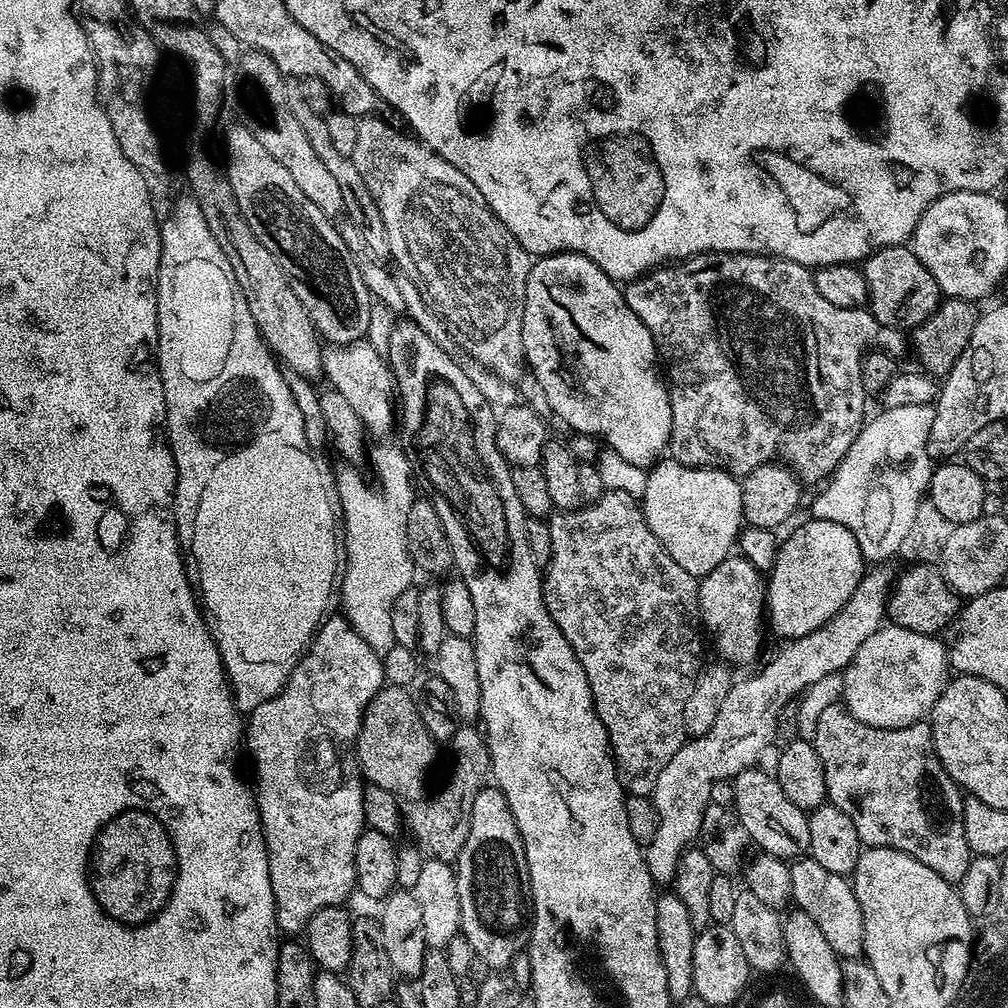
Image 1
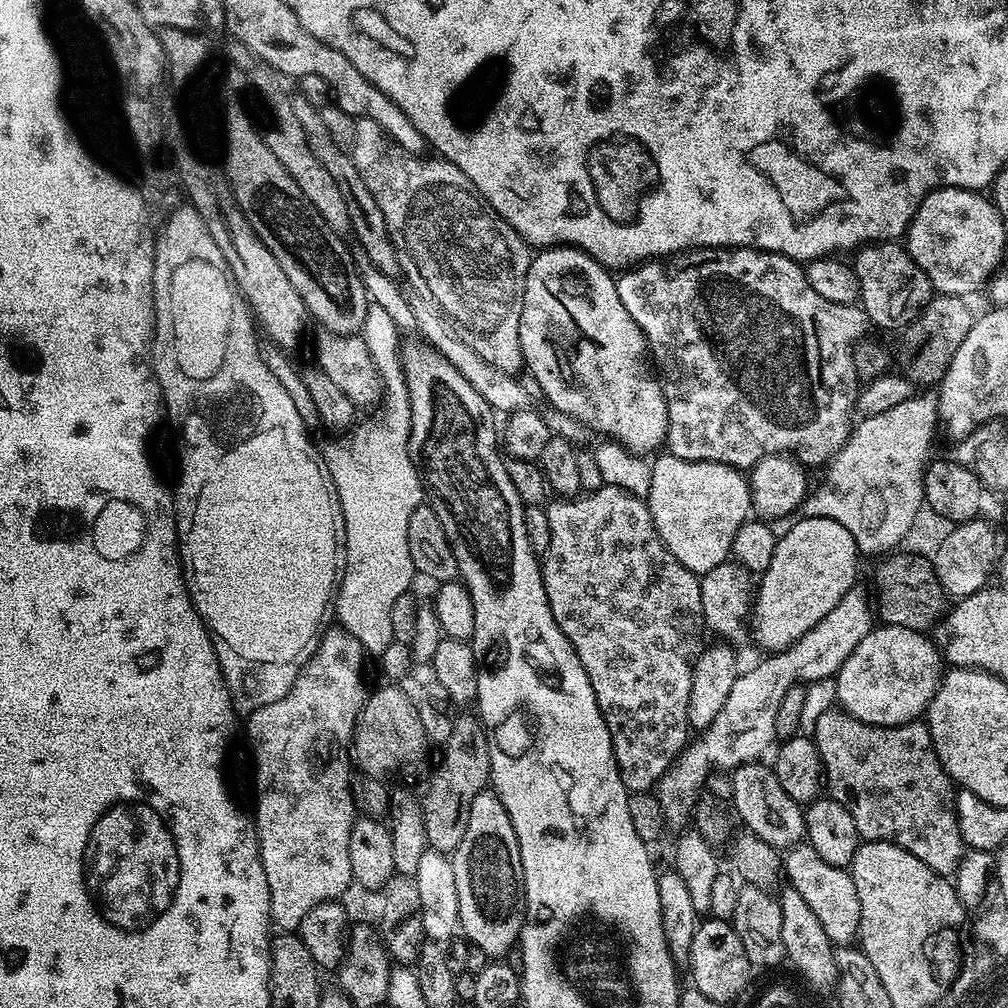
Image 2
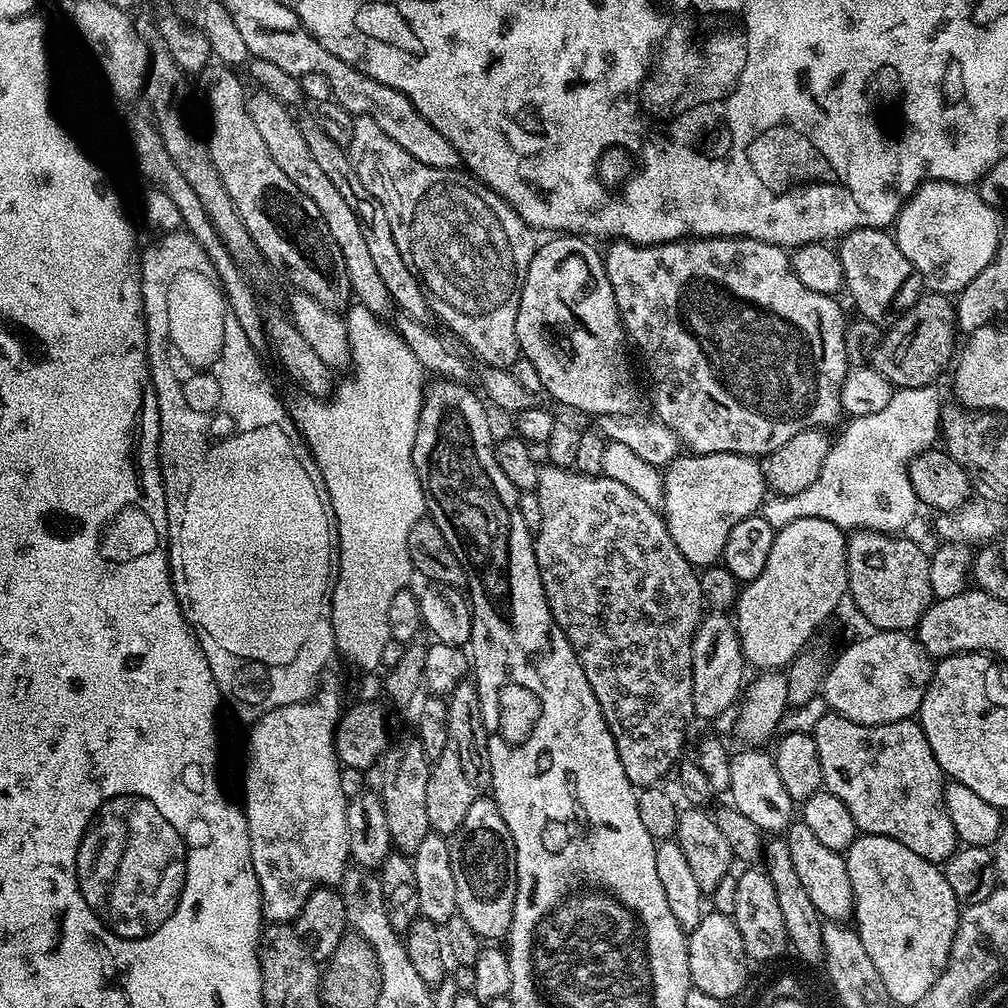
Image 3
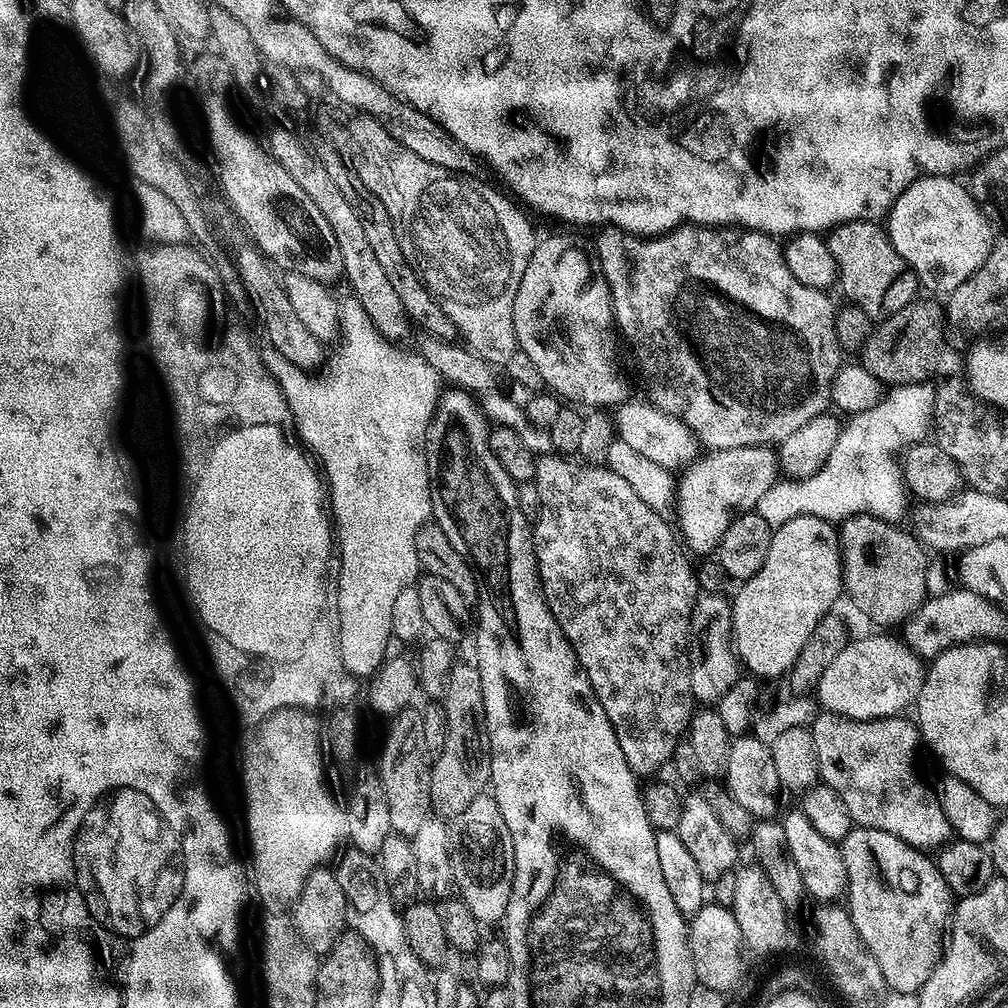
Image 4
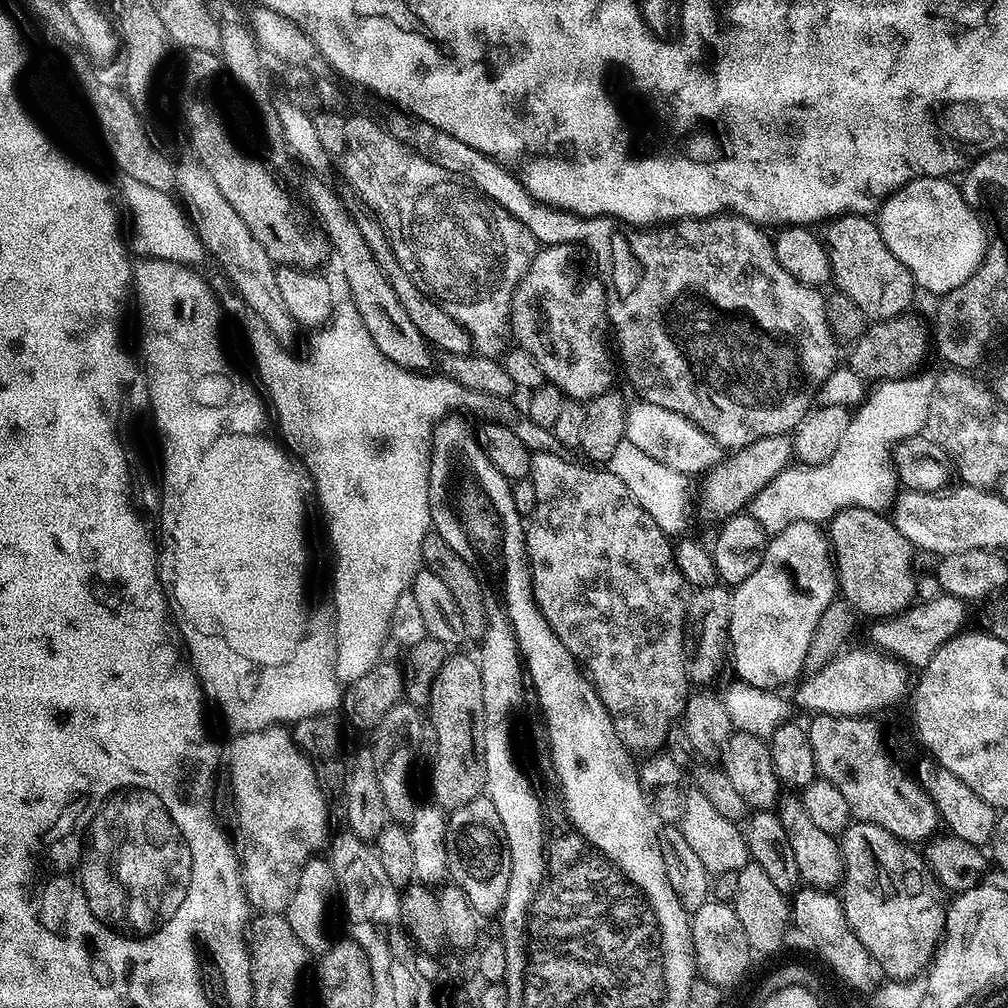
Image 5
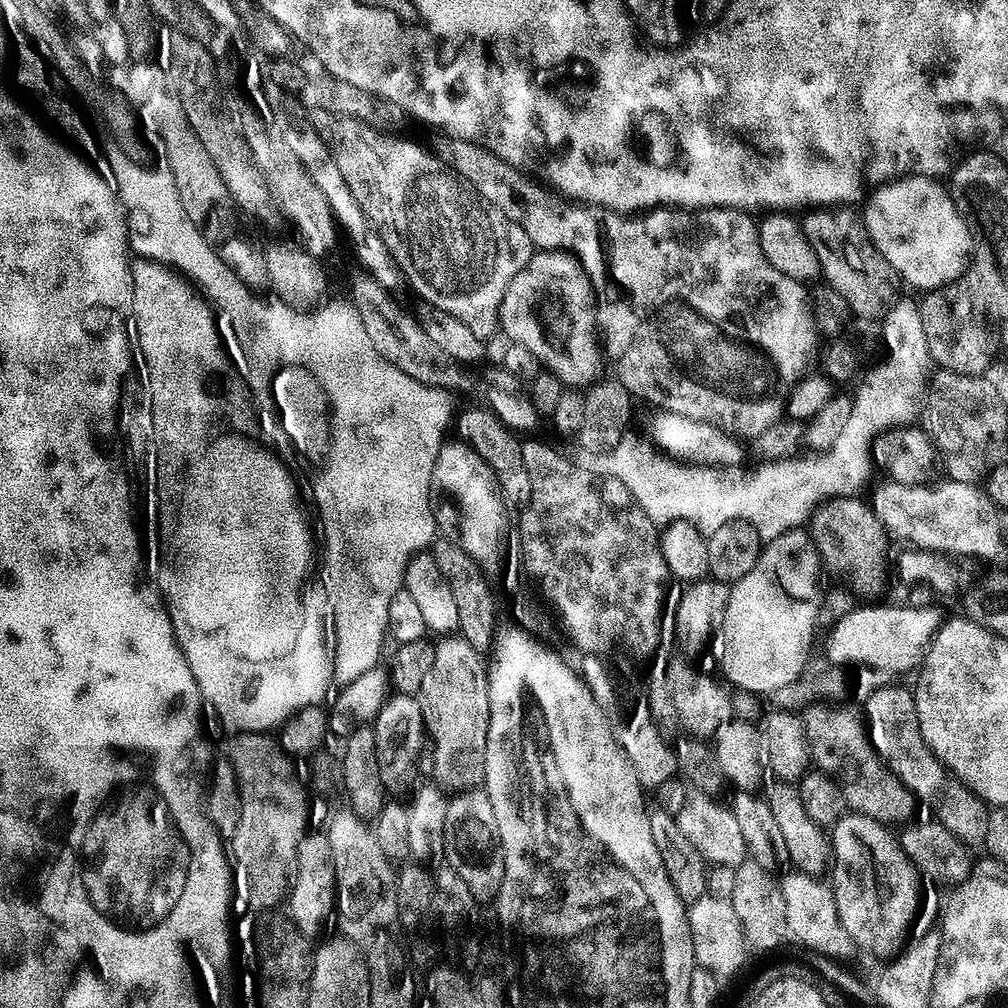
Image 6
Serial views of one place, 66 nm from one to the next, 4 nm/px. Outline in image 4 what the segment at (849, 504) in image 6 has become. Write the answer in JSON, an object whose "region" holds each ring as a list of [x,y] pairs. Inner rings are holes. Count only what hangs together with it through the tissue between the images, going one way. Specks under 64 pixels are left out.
{"region":[[[849,516],[839,525],[840,559],[844,570],[843,591],[852,599],[852,604],[868,620],[876,624],[903,625],[928,599],[926,574],[930,563],[925,545],[916,539],[907,527],[899,528],[899,523],[880,520],[876,516]]]}

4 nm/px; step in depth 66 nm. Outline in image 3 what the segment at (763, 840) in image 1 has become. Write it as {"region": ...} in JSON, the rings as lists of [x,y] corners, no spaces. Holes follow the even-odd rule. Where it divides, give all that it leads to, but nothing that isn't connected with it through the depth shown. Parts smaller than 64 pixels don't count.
{"region":[[[744,746],[741,752],[733,751],[730,762],[730,786],[728,792],[732,796],[731,803],[746,818],[754,822],[754,826],[764,834],[780,834],[793,823],[792,808],[794,802],[790,794],[786,794],[786,786],[782,786],[782,778],[778,778],[776,762],[771,751],[763,752],[760,746]]]}

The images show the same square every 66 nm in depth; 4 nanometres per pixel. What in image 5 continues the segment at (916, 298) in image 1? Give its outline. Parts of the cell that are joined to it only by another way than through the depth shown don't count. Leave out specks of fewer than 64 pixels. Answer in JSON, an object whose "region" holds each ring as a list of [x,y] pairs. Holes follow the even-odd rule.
{"region":[[[845,214],[837,216],[823,225],[822,239],[824,250],[832,267],[832,280],[837,284],[839,291],[848,295],[850,300],[862,310],[862,314],[872,322],[892,322],[912,304],[912,295],[918,292],[918,285],[912,275],[906,271],[899,262],[890,254],[890,250],[882,242],[880,230],[875,219],[864,214]]]}

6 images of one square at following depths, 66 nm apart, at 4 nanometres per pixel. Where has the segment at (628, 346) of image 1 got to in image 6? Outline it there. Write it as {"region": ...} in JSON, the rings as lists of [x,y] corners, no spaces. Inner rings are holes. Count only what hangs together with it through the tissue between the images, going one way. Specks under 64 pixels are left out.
{"region":[[[533,251],[530,262],[522,271],[514,274],[502,298],[498,328],[501,333],[504,331],[509,336],[507,339],[511,343],[529,348],[542,361],[543,367],[569,389],[583,389],[601,375],[602,344],[596,327],[596,295],[590,278],[584,273],[583,264],[569,253]]]}

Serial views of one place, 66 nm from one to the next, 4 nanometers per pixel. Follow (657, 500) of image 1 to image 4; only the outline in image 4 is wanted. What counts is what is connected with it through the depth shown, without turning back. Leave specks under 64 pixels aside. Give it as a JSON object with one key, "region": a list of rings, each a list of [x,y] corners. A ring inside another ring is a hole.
{"region":[[[769,445],[721,448],[708,455],[685,467],[682,472],[684,477],[679,477],[678,532],[689,549],[692,547],[696,552],[715,553],[732,518],[742,512],[753,511],[763,494],[779,479],[780,463],[777,451]]]}

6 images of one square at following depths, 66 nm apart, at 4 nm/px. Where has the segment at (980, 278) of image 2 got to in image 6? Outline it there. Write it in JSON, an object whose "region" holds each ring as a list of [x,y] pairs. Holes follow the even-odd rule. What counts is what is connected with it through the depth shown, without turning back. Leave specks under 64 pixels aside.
{"region":[[[902,176],[873,187],[863,205],[862,219],[868,237],[882,258],[890,262],[897,277],[919,290],[954,282],[968,267],[974,251],[972,232],[952,201],[953,193],[940,184],[943,183],[939,179],[930,176]]]}

